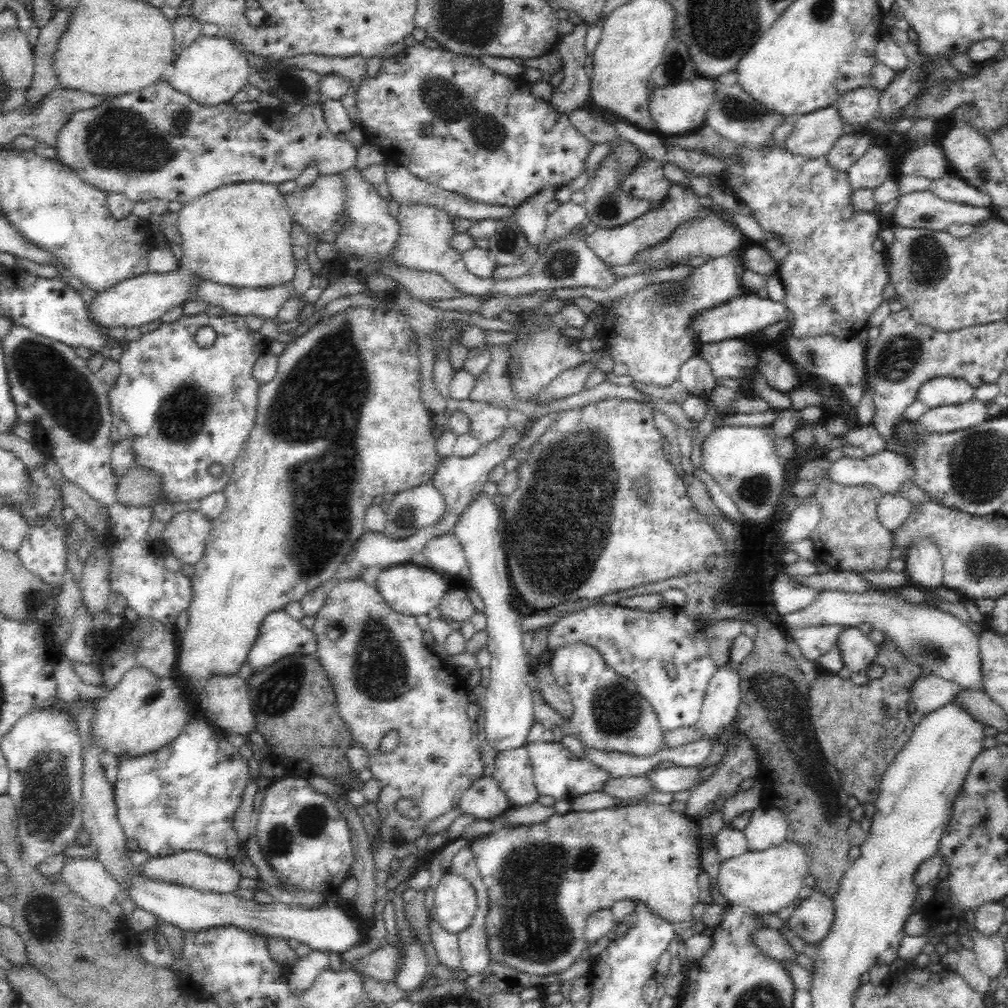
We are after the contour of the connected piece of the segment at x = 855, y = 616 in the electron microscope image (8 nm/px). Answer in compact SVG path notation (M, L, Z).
M887 588L884 592L877 590L868 590L868 592L821 591L812 604L802 610L785 614L782 618L785 626L784 631L794 630L800 626L810 626L810 624L843 624L846 627L857 627L860 623L866 622L868 626L888 635L894 641L896 649L902 651L902 655L908 661L922 667L926 674L931 673L944 678L944 680L952 680L963 689L982 689L982 665L980 665L978 634L953 614L944 612L940 606L922 607L914 602L908 602L899 594L895 594L894 588Z

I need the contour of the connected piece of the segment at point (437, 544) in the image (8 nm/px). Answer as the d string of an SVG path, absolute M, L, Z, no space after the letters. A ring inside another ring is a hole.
M453 532L433 538L421 550L429 568L447 577L456 577L467 564L465 552Z

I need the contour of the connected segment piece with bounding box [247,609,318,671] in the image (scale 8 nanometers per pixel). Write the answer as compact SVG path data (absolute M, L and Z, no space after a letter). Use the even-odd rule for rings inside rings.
M284 609L274 610L261 622L247 661L252 671L259 671L286 655L314 655L317 648L316 633L312 629L305 628Z

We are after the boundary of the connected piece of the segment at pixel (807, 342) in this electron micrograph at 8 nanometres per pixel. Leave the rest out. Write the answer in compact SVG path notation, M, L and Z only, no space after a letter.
M793 334L785 338L786 358L794 364L799 371L821 376L828 385L846 386L846 384L859 384L866 388L865 349L858 336L852 338L836 338L829 334L822 336L804 336L795 338Z

